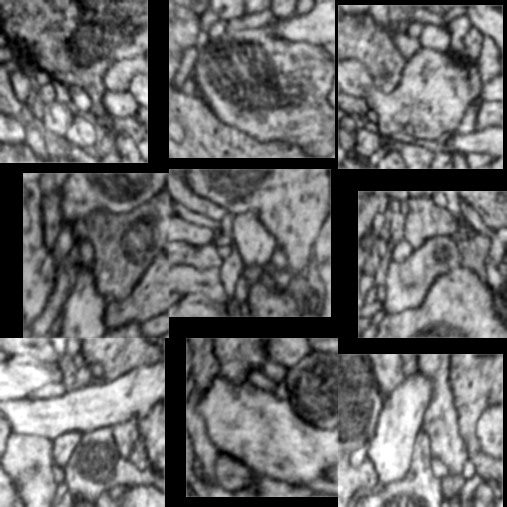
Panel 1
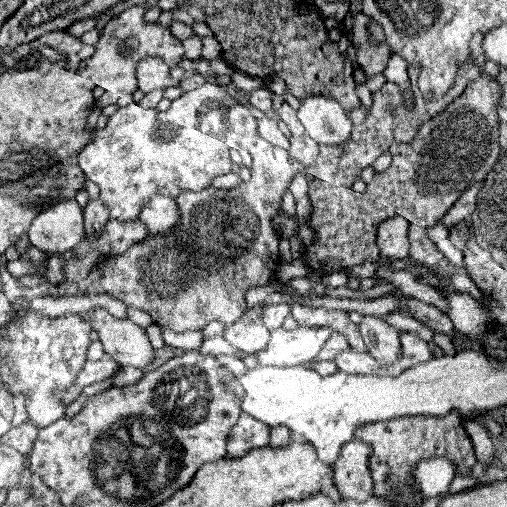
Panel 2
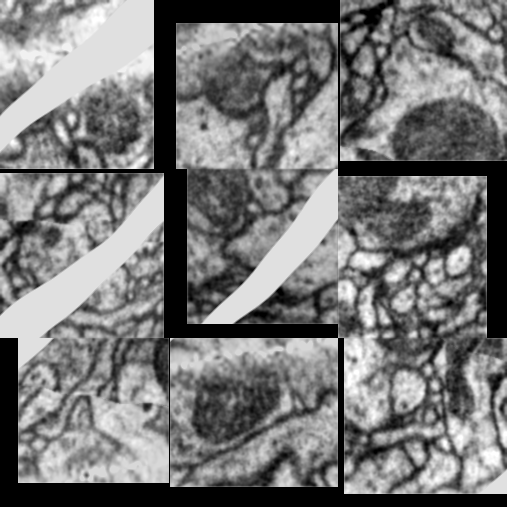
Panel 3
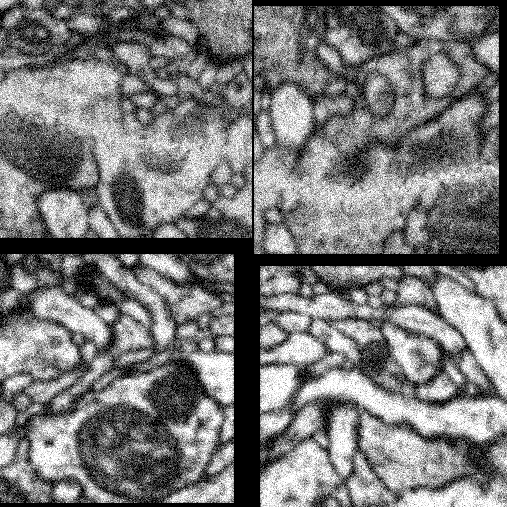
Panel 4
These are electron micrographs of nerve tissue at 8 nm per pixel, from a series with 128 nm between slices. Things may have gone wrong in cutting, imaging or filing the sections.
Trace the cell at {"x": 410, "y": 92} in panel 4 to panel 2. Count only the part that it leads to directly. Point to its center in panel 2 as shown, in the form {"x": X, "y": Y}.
{"x": 220, "y": 245}

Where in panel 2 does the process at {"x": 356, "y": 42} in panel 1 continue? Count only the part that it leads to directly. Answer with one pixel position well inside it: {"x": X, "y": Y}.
{"x": 411, "y": 196}

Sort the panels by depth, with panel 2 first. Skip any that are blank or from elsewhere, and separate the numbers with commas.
2, 4, 3, 1

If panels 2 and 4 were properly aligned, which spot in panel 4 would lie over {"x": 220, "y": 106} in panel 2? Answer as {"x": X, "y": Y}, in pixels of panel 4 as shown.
{"x": 207, "y": 109}

